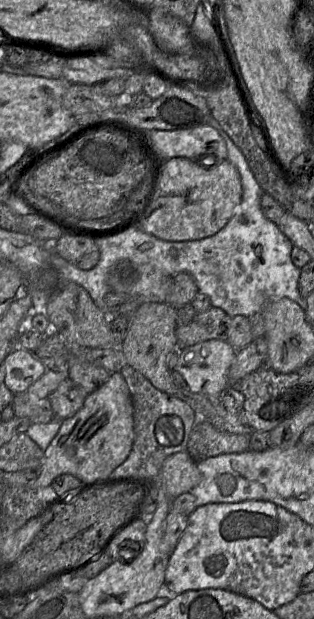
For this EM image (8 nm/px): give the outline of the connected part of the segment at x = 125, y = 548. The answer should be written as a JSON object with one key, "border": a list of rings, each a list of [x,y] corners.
{"border":[[[135,518],[111,538],[104,550],[114,561],[129,563],[143,550],[146,529],[147,523],[143,519]]]}

